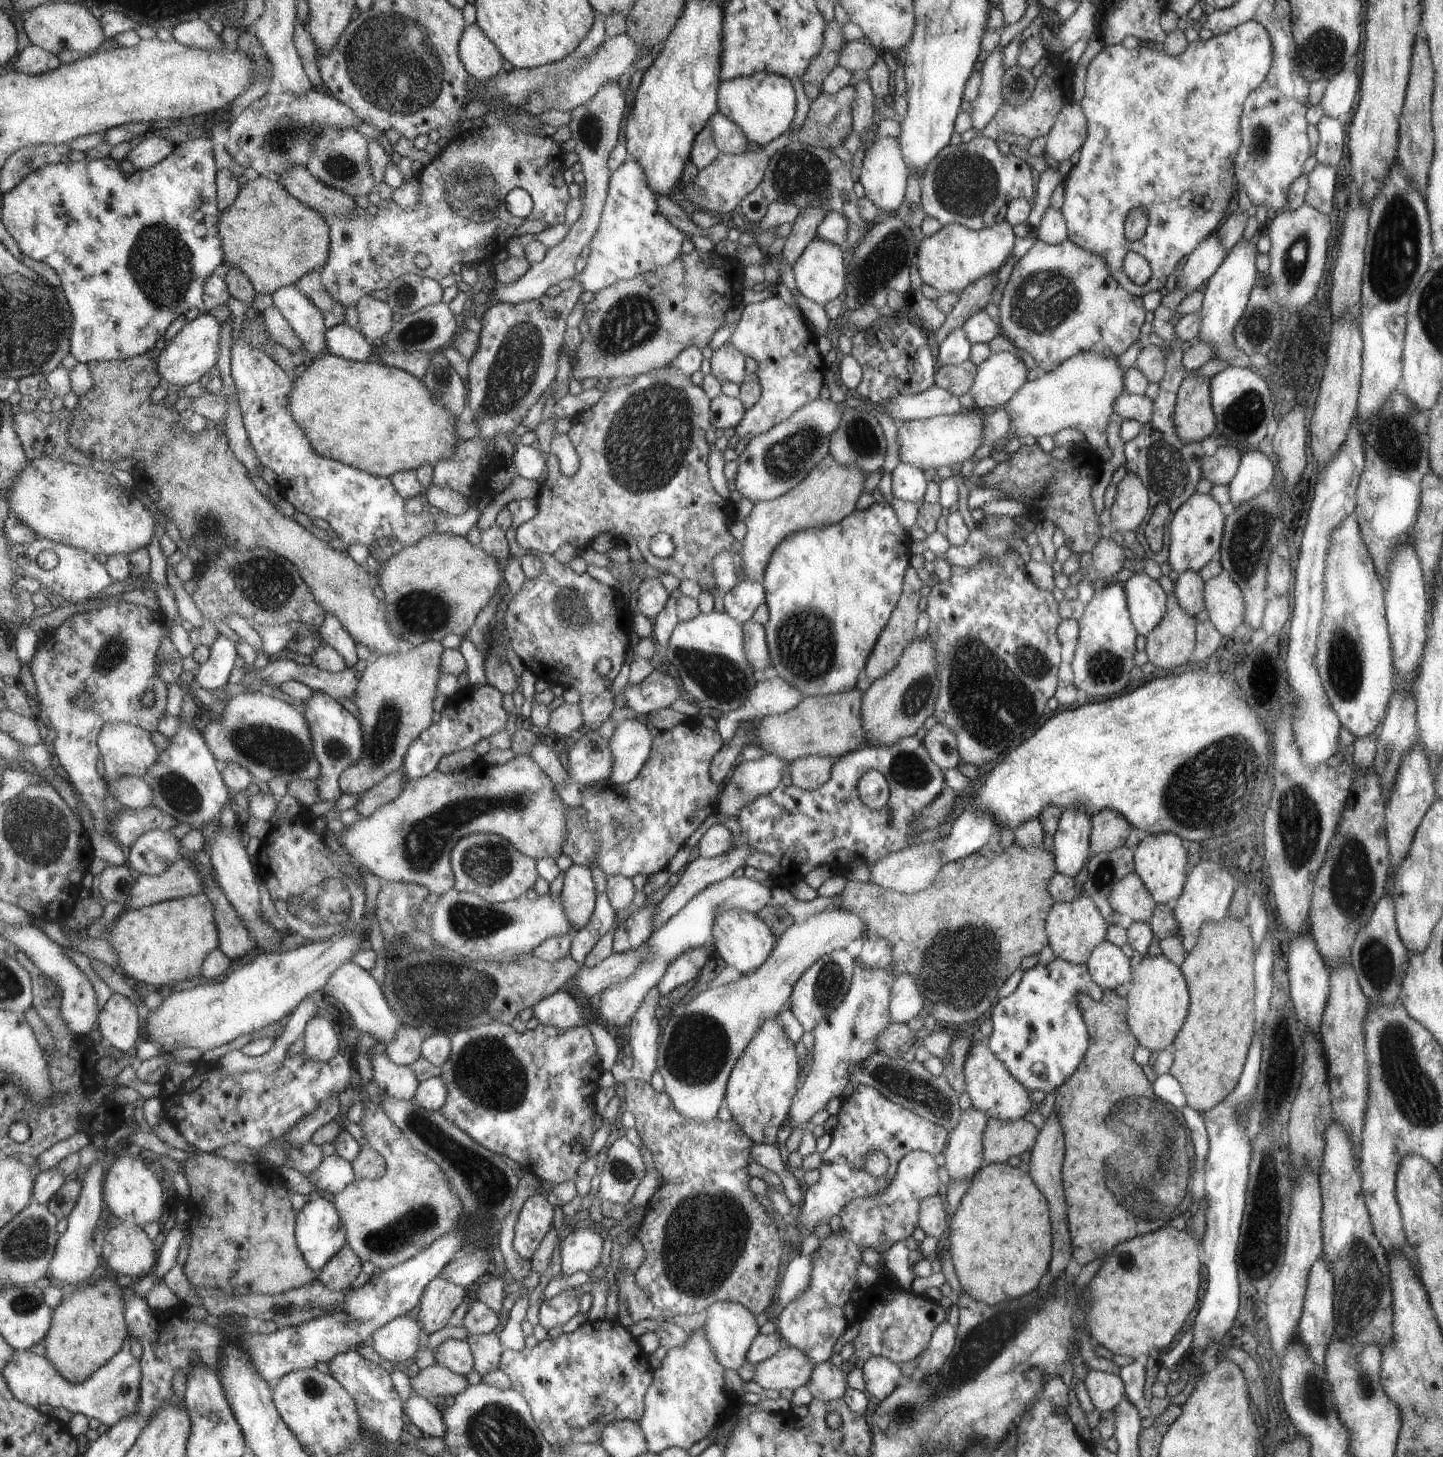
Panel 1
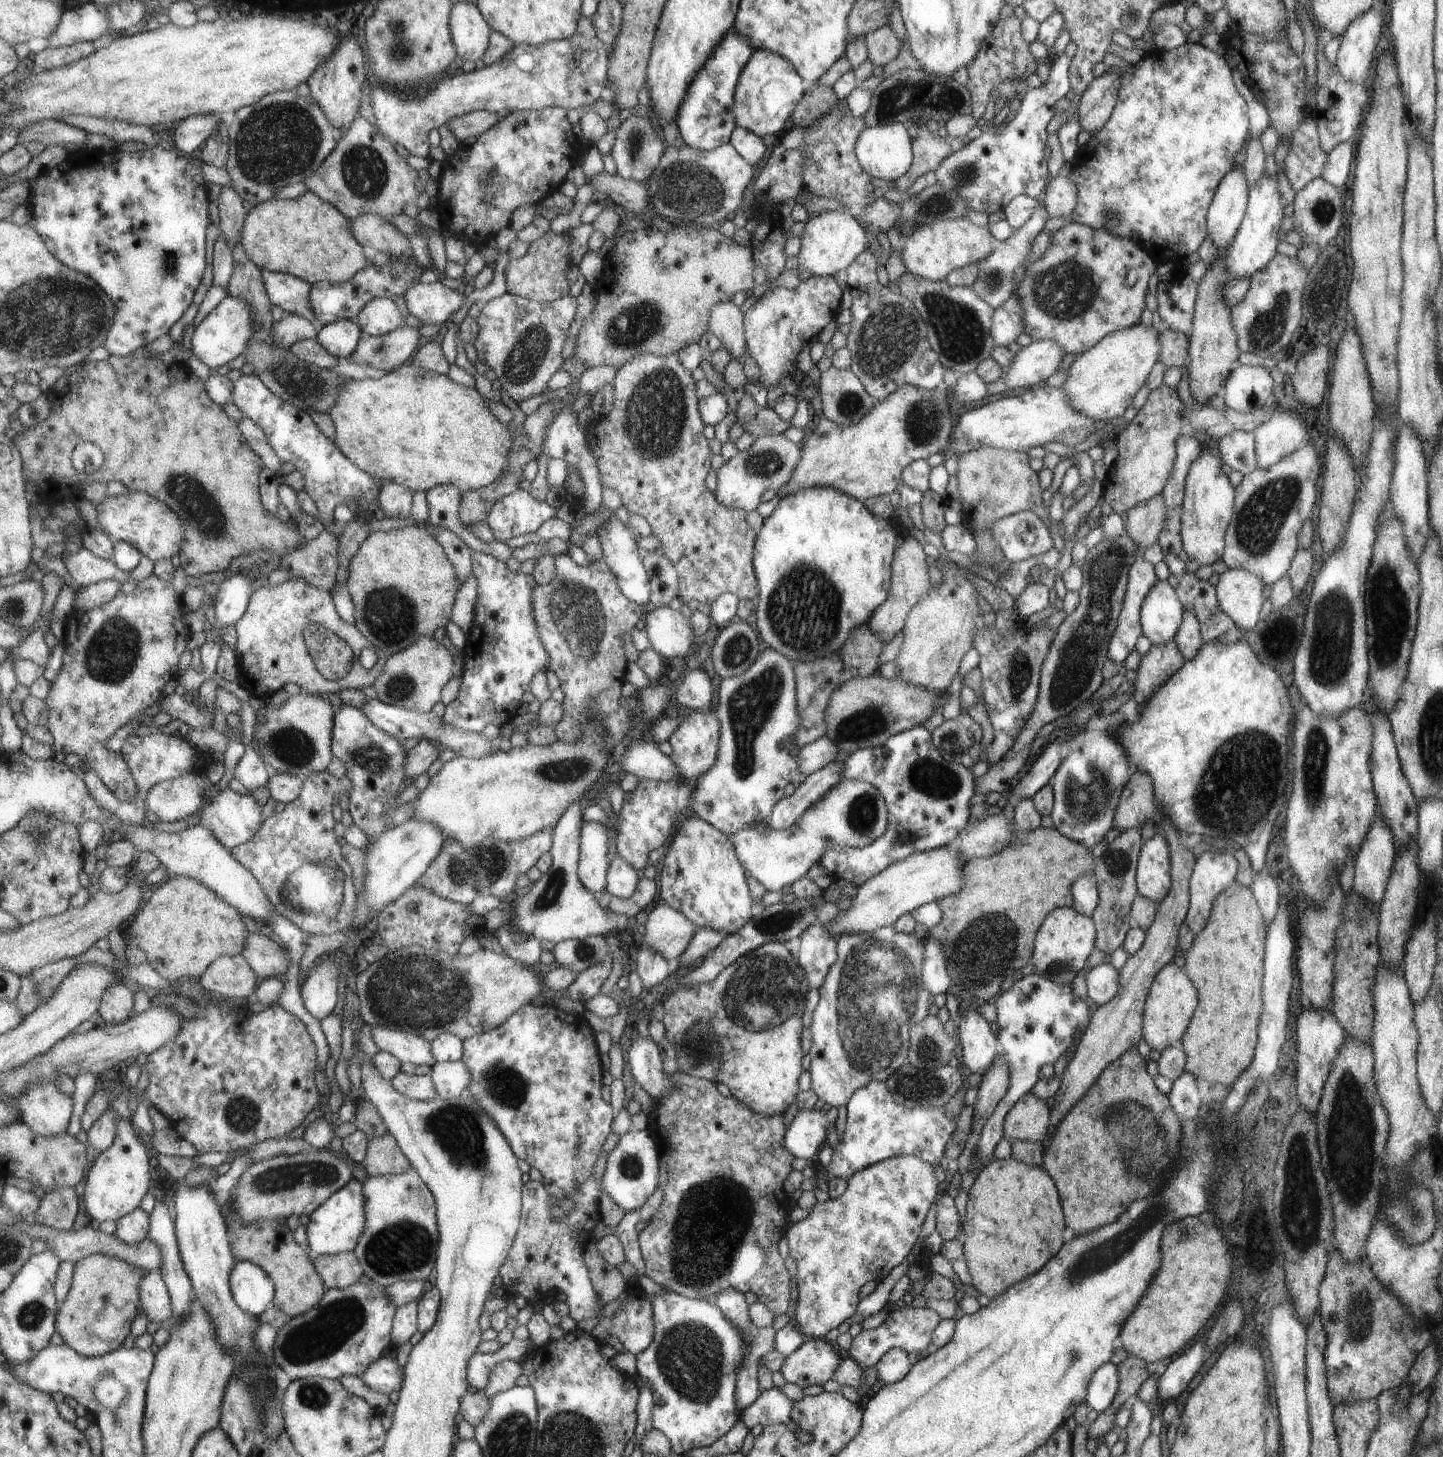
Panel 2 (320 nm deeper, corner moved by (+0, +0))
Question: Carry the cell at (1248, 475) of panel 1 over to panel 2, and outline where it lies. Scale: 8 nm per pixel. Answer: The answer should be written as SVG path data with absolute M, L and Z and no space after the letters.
M1295 411L1274 412L1254 431L1257 467L1267 468L1303 444L1307 428Z

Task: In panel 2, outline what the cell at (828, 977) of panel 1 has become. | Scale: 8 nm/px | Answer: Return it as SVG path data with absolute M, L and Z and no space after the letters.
M813 923L800 934L797 960L810 988L817 990L835 957L835 937L825 927Z

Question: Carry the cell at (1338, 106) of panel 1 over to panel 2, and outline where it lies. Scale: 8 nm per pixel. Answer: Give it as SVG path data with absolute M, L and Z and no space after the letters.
M1376 2L1345 27L1335 59L1337 70L1345 80L1363 82L1366 78L1381 26L1383 14Z

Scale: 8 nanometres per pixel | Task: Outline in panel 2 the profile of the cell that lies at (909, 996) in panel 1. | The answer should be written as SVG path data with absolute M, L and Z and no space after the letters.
M933 937L924 939L924 960L921 968L921 976L924 987L933 993L946 992L949 988L950 976L947 972L946 958L941 950L939 941Z

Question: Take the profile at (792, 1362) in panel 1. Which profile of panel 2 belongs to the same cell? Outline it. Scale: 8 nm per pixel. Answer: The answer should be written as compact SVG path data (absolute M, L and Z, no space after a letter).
M806 1338L797 1350L784 1357L779 1371L787 1383L802 1389L812 1384L821 1386L832 1378L839 1366L839 1358L825 1338Z

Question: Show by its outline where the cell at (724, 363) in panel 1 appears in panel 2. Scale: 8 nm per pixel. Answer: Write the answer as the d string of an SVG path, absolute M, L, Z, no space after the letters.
M731 301L716 302L708 314L708 331L718 338L731 354L731 359L740 357L746 347L742 326L743 308Z

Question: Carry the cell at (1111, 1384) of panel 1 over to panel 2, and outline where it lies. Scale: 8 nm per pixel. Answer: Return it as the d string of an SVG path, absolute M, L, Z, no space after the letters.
M1111 1362L1096 1368L1086 1389L1085 1404L1097 1413L1105 1410L1113 1400L1118 1385L1117 1367Z

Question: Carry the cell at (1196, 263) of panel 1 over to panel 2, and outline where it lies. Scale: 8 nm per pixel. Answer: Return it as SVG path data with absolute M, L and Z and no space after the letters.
M1235 165L1223 175L1219 184L1217 184L1217 188L1205 215L1206 235L1218 250L1225 249L1231 244L1243 213L1245 212L1247 201L1248 184L1244 170L1239 165Z

